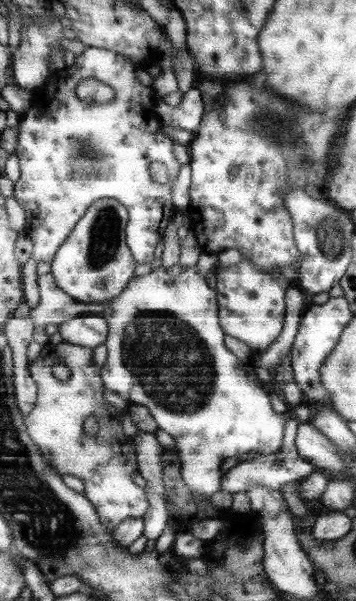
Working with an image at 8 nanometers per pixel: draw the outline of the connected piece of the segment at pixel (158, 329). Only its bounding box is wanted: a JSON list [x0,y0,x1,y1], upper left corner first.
[29,266,289,498]

